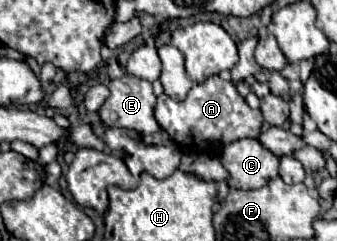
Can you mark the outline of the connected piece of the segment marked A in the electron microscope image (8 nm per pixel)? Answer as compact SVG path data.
M211 76L205 82L195 84L189 90L187 98L181 102L175 102L167 94L161 94L155 104L155 118L181 152L213 152L215 148L231 144L235 140L259 136L263 124L261 110L249 108L245 98L237 92L235 84L221 80L219 76Z

